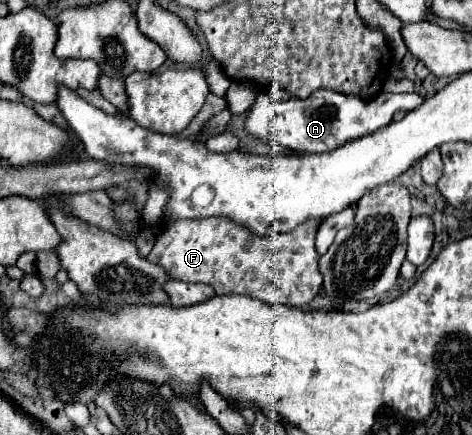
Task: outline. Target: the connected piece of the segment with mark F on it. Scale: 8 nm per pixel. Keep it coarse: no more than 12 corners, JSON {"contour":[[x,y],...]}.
{"contour":[[175,219],[147,259],[179,281],[303,307],[323,283],[319,221],[253,235]]}

